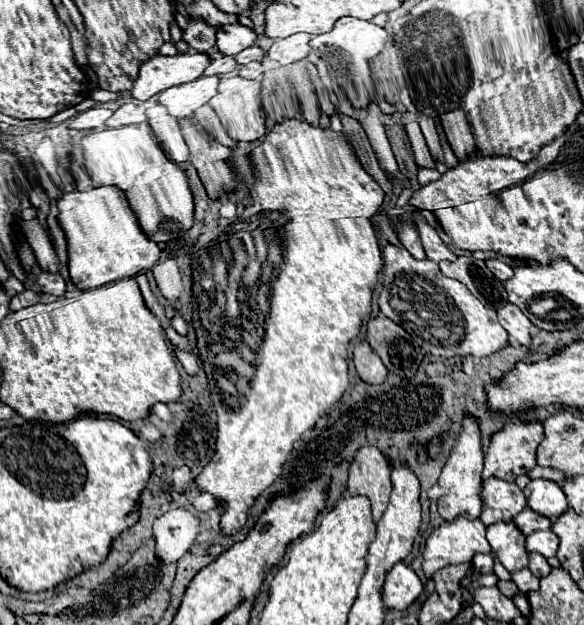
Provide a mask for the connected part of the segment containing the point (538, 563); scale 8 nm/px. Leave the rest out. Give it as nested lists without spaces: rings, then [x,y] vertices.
[[[531,552],[529,554],[529,566],[527,566],[537,578],[543,578],[551,572],[551,566],[547,564],[547,558],[543,558],[543,554],[535,554]]]

